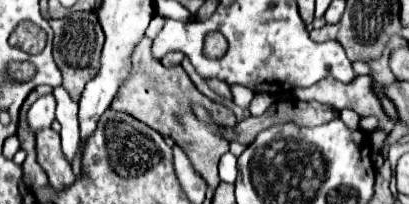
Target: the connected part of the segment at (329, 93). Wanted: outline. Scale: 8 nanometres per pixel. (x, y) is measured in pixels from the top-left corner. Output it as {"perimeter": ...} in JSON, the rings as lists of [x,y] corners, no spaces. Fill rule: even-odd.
{"perimeter":[[[359,76],[351,84],[343,84],[333,78],[325,78],[309,88],[297,88],[293,94],[297,100],[325,102],[337,110],[343,110],[343,108],[355,110],[361,118],[375,116],[375,118],[379,118],[377,130],[389,132],[393,128],[393,120],[389,120],[383,114],[379,98],[375,94],[371,94],[371,78]]]}

